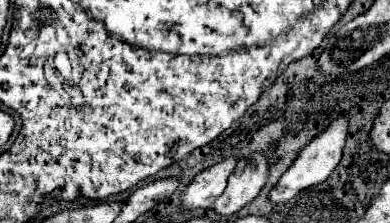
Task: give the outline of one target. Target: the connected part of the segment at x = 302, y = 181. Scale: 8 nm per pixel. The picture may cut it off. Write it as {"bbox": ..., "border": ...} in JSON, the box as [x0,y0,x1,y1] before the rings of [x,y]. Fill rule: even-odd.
{"bbox":[269,115,349,203],"border":[[[337,115],[329,125],[327,129],[323,129],[317,137],[311,139],[311,143],[307,143],[299,155],[295,157],[295,161],[291,163],[291,167],[281,175],[279,183],[271,189],[269,197],[273,203],[283,203],[283,201],[289,201],[293,199],[299,191],[311,187],[311,185],[319,185],[323,183],[331,173],[333,169],[337,167],[337,163],[341,161],[341,151],[345,147],[345,137],[347,137],[347,123],[349,123],[349,117],[347,115]]]}

